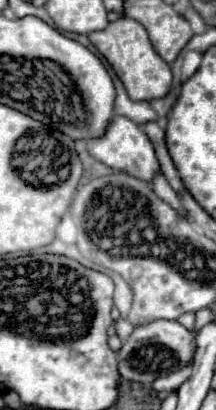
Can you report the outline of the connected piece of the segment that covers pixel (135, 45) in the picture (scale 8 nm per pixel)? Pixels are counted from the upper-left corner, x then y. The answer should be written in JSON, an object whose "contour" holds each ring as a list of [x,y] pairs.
{"contour":[[[120,17],[116,21],[108,23],[106,29],[90,33],[88,39],[108,59],[108,63],[114,67],[114,71],[120,77],[120,81],[124,83],[130,99],[150,101],[150,99],[164,97],[168,93],[170,83],[172,83],[170,65],[154,51],[146,29],[138,21],[128,19],[128,17]]]}

